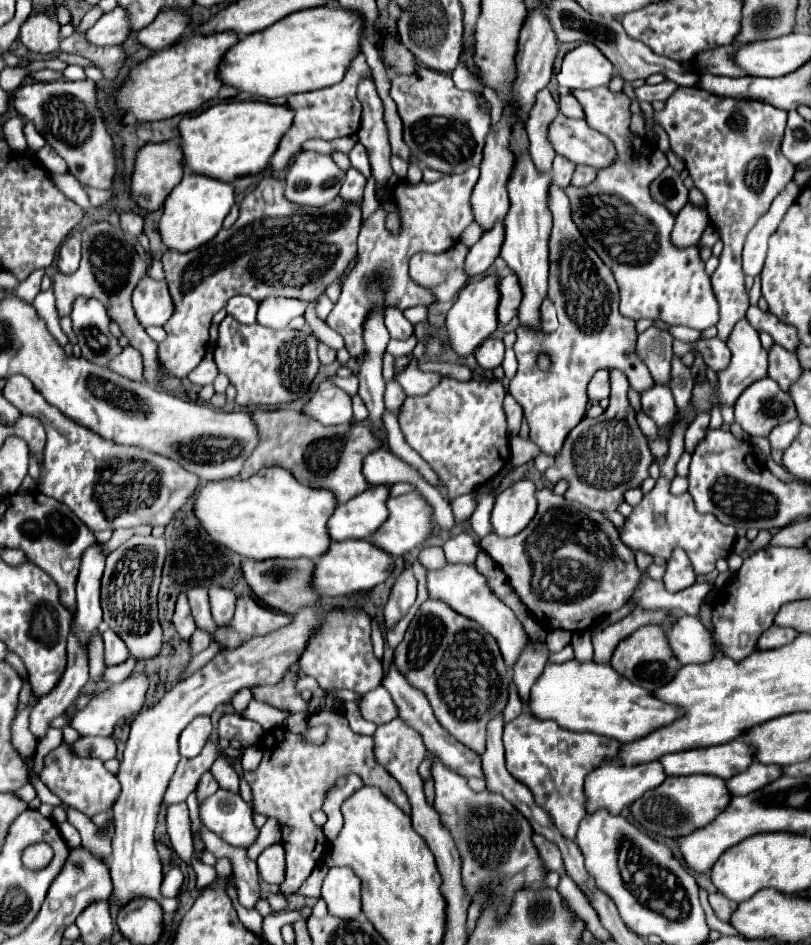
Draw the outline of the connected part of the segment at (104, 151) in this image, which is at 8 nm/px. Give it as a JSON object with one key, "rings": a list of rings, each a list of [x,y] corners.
{"rings":[[[93,80],[83,82],[29,82],[15,90],[13,108],[17,114],[35,124],[47,144],[67,162],[69,172],[85,186],[107,190],[117,170],[115,144],[107,132],[105,116],[97,100],[99,86]]]}

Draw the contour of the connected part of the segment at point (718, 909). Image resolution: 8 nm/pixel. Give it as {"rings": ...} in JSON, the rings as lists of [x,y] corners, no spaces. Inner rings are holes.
{"rings":[[[721,892],[709,894],[709,904],[711,904],[711,908],[715,910],[715,914],[717,914],[723,922],[727,922],[727,916],[731,916],[731,910],[737,908],[737,902],[731,902],[731,900],[725,898]]]}

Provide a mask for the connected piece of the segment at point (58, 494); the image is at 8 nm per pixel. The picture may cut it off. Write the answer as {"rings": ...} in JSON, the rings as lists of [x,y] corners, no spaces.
{"rings":[[[11,376],[3,388],[3,396],[7,396],[21,414],[33,414],[43,420],[47,446],[39,490],[69,506],[89,530],[115,530],[139,524],[167,526],[175,512],[179,512],[199,488],[199,476],[187,472],[175,460],[105,440],[63,416],[57,408],[49,408],[25,376]]]}

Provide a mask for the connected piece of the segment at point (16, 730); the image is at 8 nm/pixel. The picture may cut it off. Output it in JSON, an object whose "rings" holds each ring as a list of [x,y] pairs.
{"rings":[[[33,700],[27,710],[21,710],[13,722],[13,746],[19,750],[19,754],[23,758],[33,756],[33,752],[37,750],[37,740],[35,736],[29,732],[29,712],[35,706],[37,700]]]}

